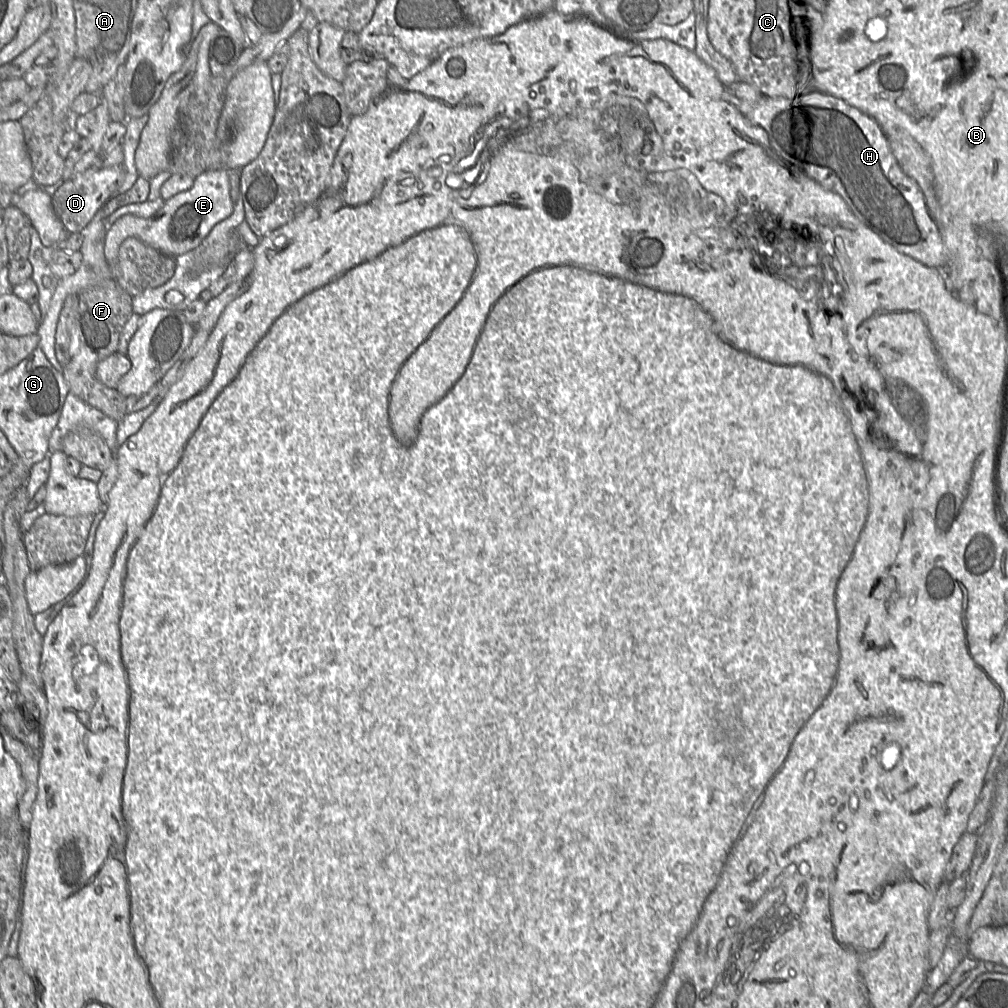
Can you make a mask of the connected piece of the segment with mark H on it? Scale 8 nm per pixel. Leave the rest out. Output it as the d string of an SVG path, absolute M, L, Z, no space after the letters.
M819 95L819 96L797 96L797 97L760 97L758 102L744 113L747 118L753 124L761 127L768 136L768 141L771 149L787 164L797 166L819 185L828 191L832 191L839 195L848 205L853 214L868 228L875 232L883 241L889 243L897 251L905 254L921 264L942 269L945 267L947 253L942 241L940 231L936 223L932 220L929 211L926 206L924 195L917 184L912 178L904 173L900 165L898 164L895 156L892 153L887 137L883 133L878 122L867 114L861 112L859 109L850 106L841 98L835 95Z

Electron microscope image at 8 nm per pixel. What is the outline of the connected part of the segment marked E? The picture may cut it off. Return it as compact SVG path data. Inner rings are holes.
M228 169L207 170L195 178L194 184L189 190L180 192L165 200L162 208L153 216L149 218L142 218L133 214L121 216L108 227L106 232L104 254L108 265L111 267L112 264L115 264L119 247L128 237L138 238L161 253L172 257L177 257L195 249L217 223L230 216L233 212L234 202L231 198L230 188Z

